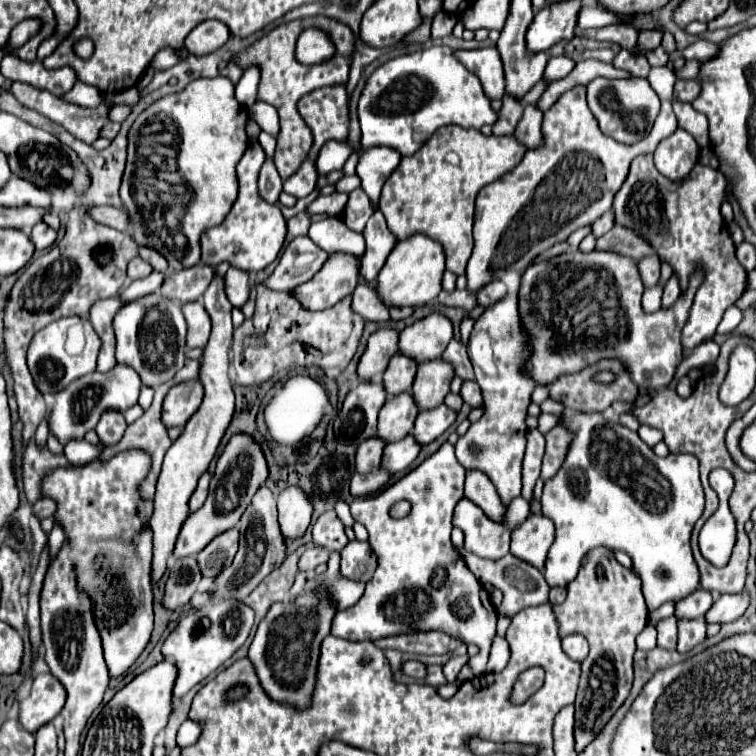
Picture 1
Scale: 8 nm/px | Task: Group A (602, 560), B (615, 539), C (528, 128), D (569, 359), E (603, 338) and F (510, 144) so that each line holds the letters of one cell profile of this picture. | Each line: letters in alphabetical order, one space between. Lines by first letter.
A
B
C
D E
F

